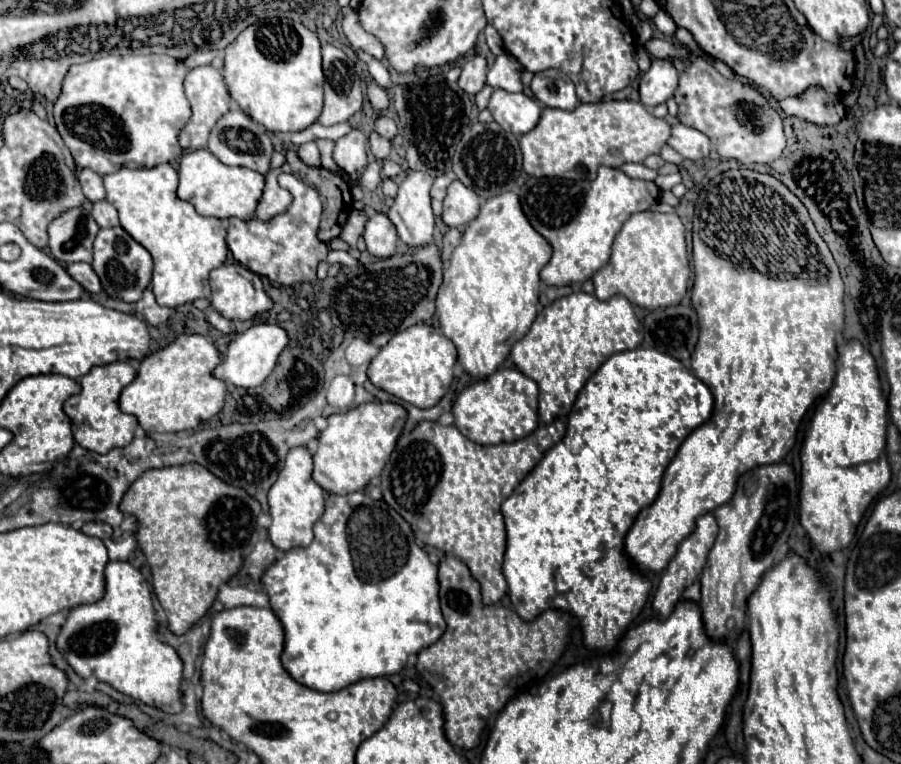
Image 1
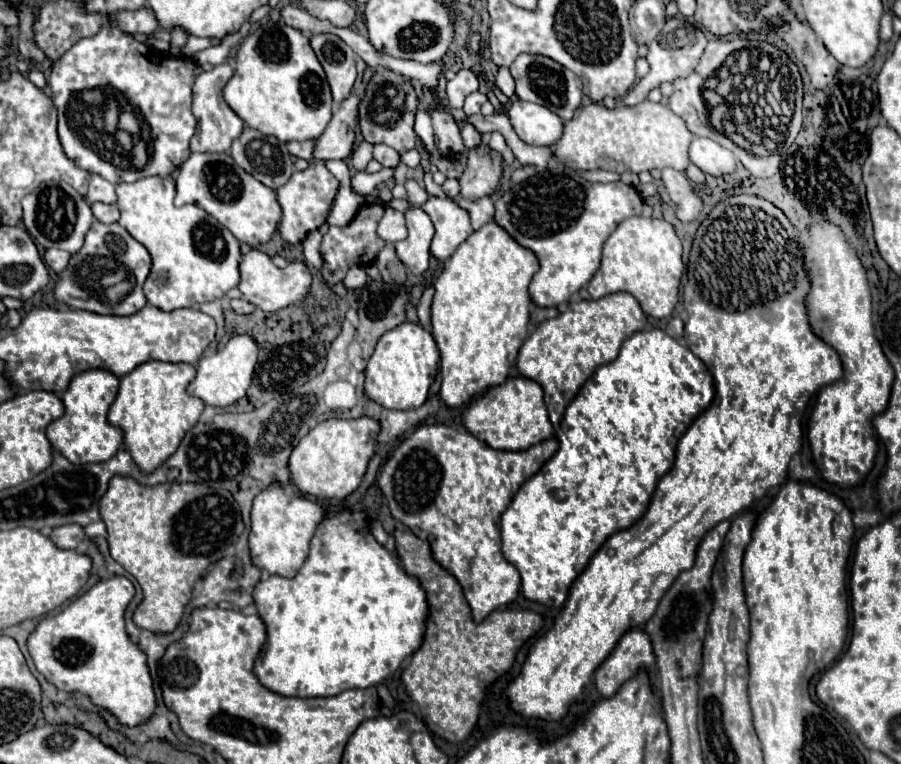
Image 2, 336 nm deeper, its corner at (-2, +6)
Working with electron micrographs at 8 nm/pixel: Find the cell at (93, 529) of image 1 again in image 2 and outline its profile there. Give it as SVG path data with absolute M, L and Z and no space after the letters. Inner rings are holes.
M65 524L65 526L59 526L59 528L53 528L51 536L53 544L61 550L69 550L69 548L75 548L81 540L85 540L85 530L79 526L79 524Z

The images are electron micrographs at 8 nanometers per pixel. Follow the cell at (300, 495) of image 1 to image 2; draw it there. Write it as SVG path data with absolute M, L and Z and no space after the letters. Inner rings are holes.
M273 482L265 492L257 494L251 508L251 532L249 532L249 552L251 562L259 570L277 574L283 578L293 578L309 554L309 540L317 524L325 518L319 504L309 498L291 498L283 488Z

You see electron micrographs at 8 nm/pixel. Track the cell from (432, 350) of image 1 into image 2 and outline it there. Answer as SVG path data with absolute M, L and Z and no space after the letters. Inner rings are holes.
M403 322L401 326L385 332L385 336L381 336L377 342L375 352L365 368L365 396L389 410L419 408L427 400L437 364L439 350L433 336L419 324Z

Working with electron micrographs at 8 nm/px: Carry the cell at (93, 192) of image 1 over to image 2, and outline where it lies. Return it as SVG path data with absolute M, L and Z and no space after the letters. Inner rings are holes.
M93 174L91 182L89 182L89 194L87 194L89 204L93 202L105 202L105 204L115 204L117 202L117 194L115 194L115 184L107 182L105 178Z

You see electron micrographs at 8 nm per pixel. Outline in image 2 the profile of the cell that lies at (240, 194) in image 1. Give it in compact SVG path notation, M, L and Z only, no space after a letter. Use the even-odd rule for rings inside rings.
M191 154L177 172L175 204L197 204L227 226L239 242L249 246L269 242L281 220L281 206L275 190L249 176L229 154Z

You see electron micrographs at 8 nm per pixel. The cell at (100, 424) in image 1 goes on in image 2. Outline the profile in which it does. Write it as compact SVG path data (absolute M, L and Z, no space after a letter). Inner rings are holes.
M87 370L77 374L69 388L63 394L65 414L59 420L53 420L47 428L47 440L51 446L61 452L71 464L95 464L113 458L123 442L123 432L109 424L107 412L113 404L119 390L119 380L107 370Z

